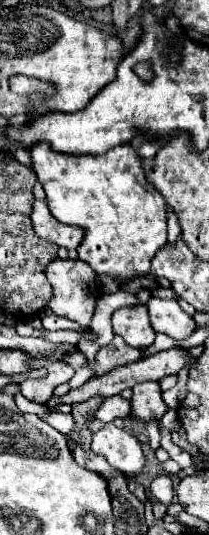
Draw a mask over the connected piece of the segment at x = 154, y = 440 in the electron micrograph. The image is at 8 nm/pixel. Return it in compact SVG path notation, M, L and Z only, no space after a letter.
M152 420L146 425L148 431L149 444L151 448L156 451L160 447L160 433L156 421Z

